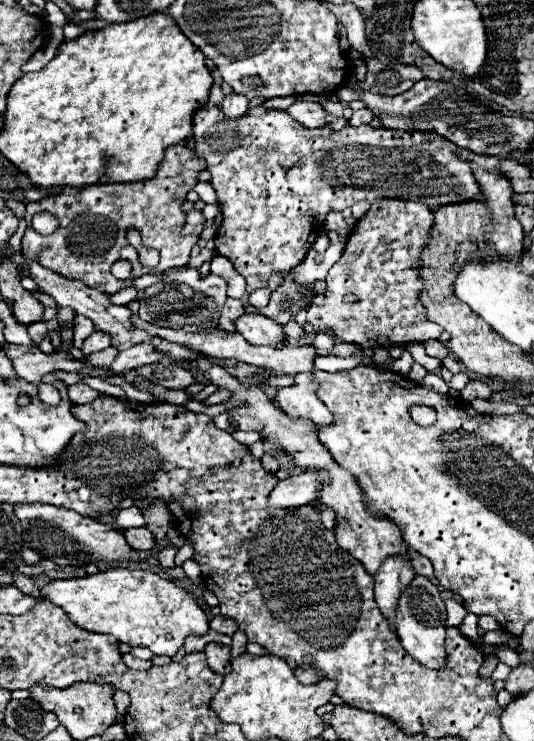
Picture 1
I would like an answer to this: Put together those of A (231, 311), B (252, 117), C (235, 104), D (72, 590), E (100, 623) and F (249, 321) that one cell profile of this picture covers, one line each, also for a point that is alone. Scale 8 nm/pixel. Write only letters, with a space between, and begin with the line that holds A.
A
B
C
D E
F

